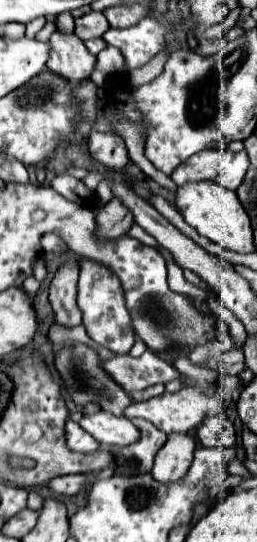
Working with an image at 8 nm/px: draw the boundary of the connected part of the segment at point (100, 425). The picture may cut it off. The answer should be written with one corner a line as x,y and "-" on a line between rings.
105,410
83,416
79,424
101,446
127,446
139,438
139,430
133,426
133,422

